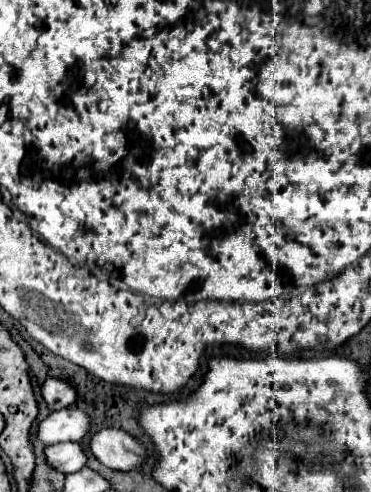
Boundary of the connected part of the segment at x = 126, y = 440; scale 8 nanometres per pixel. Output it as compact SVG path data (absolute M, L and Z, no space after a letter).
M101 429L91 437L89 451L109 469L131 471L147 459L145 447L121 429Z

